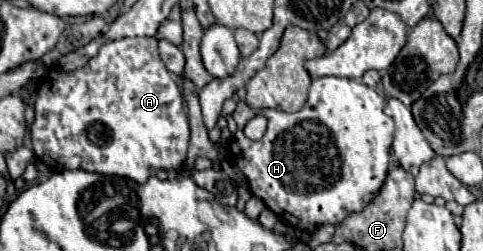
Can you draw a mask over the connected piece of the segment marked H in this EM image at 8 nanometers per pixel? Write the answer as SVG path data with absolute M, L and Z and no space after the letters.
M316 77L310 85L308 101L298 113L260 109L260 113L268 119L268 129L262 139L252 141L242 133L242 129L254 115L258 115L258 111L250 109L244 101L238 101L236 111L232 113L234 121L238 123L238 131L228 145L230 159L248 177L248 189L252 195L262 199L280 221L290 223L298 231L314 231L318 225L338 225L350 213L362 211L374 199L386 179L390 145L394 139L394 121L384 113L384 107L386 99L362 81Z

